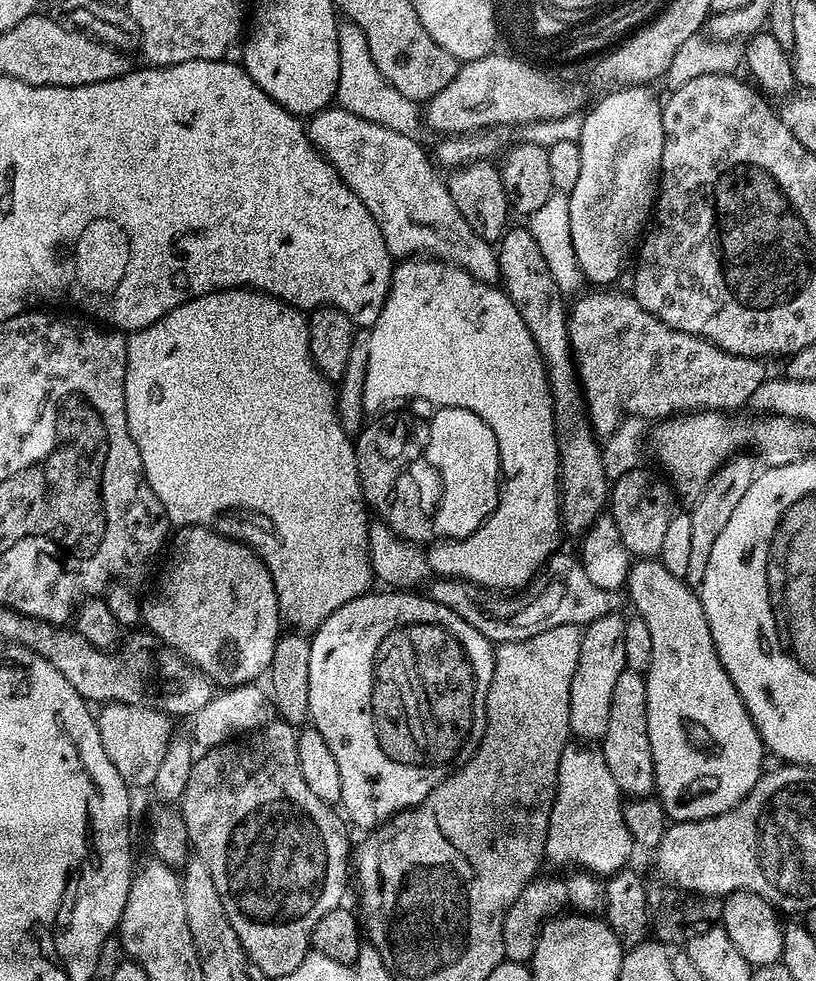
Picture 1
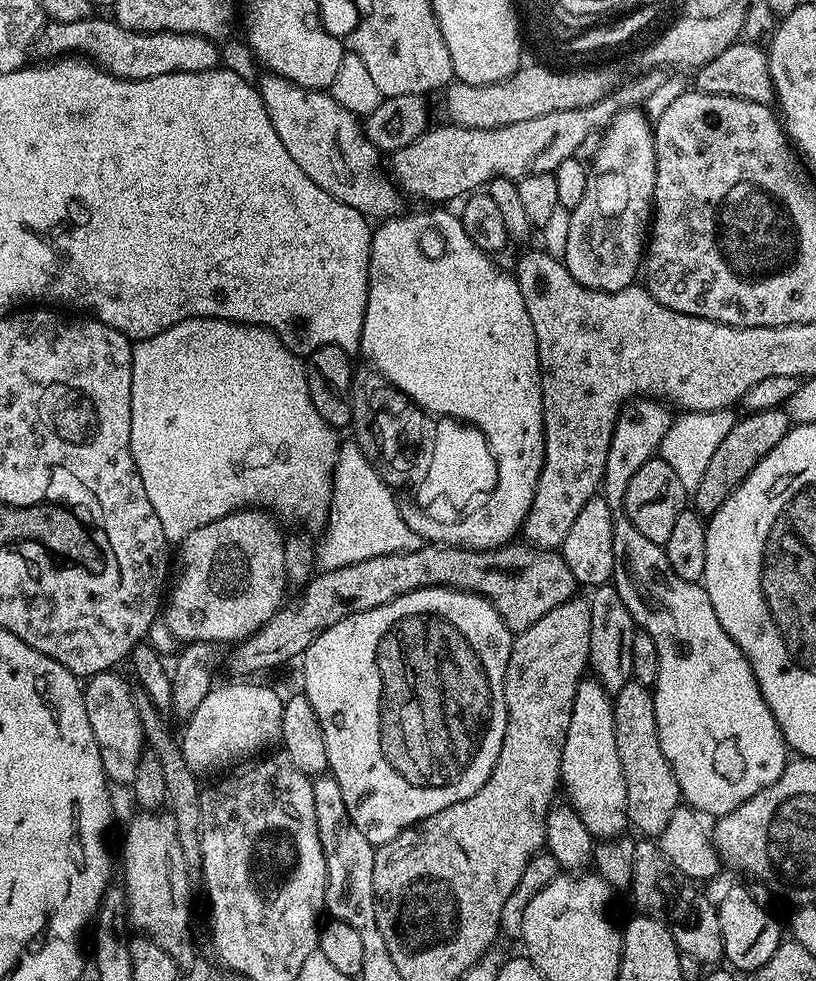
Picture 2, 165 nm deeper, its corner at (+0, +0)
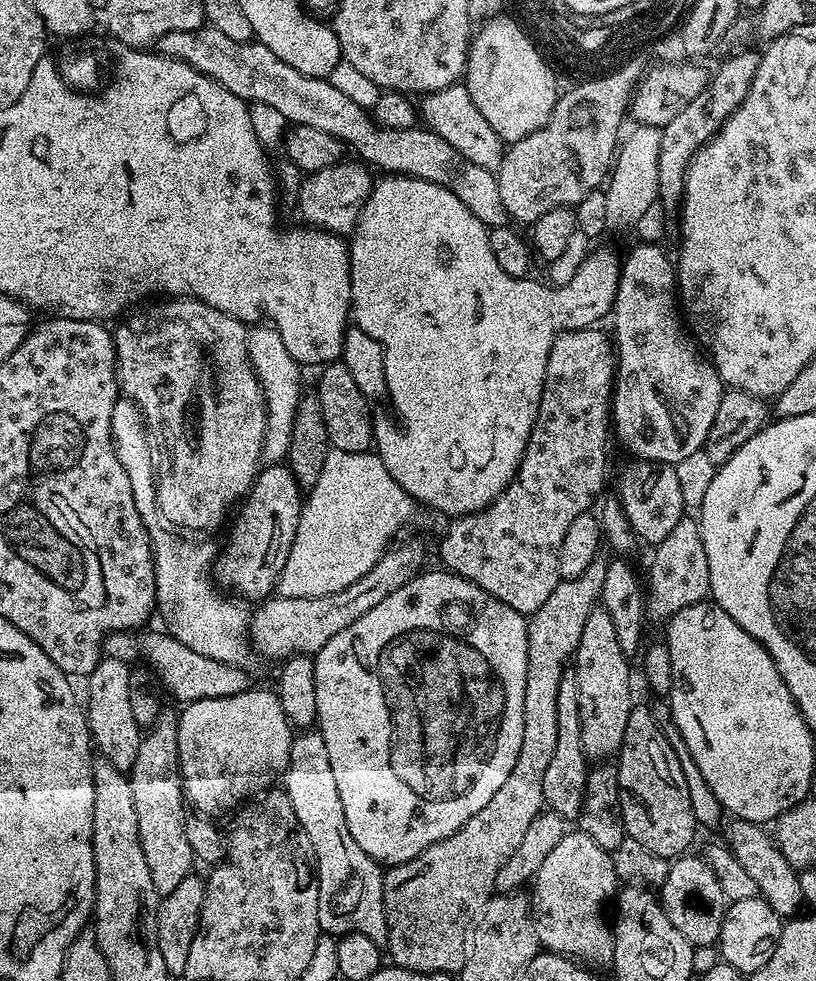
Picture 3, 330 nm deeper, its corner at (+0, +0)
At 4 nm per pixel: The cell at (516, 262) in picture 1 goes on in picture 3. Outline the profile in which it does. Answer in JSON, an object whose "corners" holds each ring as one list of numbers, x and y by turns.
{"corners":[[457,82,448,88,427,93,421,100,424,101,419,101,418,112,423,127,438,134,438,138,446,138,446,142,450,142,450,146,454,146,462,158,470,158,470,162,478,162,478,166,491,172,500,167,506,151,504,139,496,133,494,126,490,126,490,122,486,122,486,118,482,118,482,110,474,106,463,83]]}

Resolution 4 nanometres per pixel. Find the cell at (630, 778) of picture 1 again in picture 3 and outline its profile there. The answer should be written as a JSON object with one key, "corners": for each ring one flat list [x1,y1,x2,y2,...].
{"corners":[[633,707,615,766,627,839,646,846,650,854,658,854,663,860,685,855,698,833,694,810,690,807,690,790,686,786,686,774,682,774,682,766,670,742,666,742,666,734,651,707]]}

